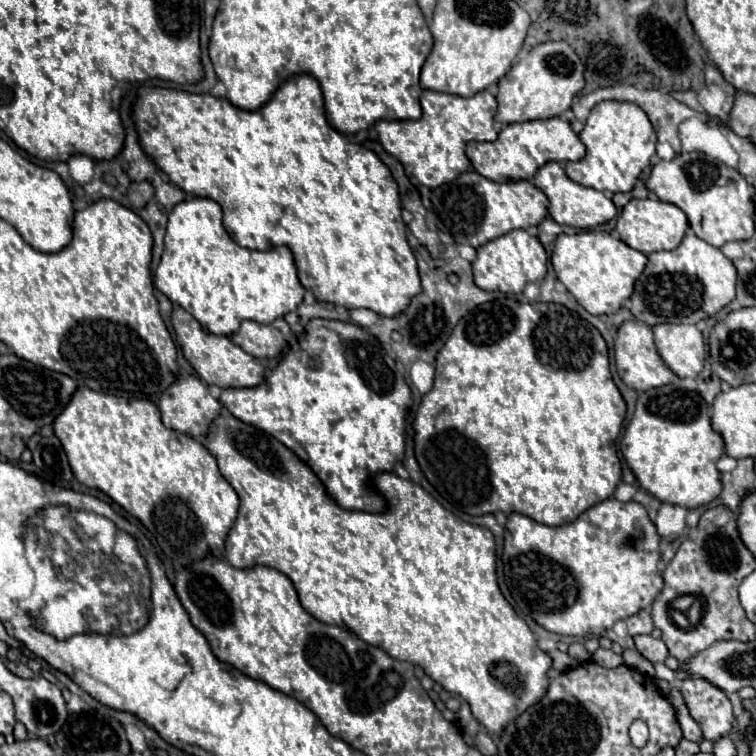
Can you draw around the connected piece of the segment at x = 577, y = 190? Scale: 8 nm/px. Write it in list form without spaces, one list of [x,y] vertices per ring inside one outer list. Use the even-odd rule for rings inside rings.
[[[558,162],[544,164],[536,172],[536,176],[534,176],[532,182],[548,196],[548,200],[550,200],[548,212],[550,212],[550,216],[558,224],[568,224],[568,226],[574,226],[574,228],[592,228],[592,226],[608,222],[608,220],[612,220],[616,216],[616,206],[612,204],[612,200],[604,192],[598,192],[594,188],[586,188],[582,184],[572,182],[564,174],[564,168]]]

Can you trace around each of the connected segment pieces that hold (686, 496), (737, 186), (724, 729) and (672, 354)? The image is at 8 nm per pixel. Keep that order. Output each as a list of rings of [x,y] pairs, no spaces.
[[[674,384],[640,392],[634,416],[624,430],[620,452],[640,488],[660,502],[692,510],[712,502],[722,492],[716,462],[724,454],[724,442],[712,430],[708,406],[698,392],[688,392]]]
[[[682,152],[674,160],[656,162],[646,180],[646,188],[662,202],[676,204],[688,216],[694,234],[716,248],[730,240],[748,240],[754,234],[754,187],[738,170],[710,160],[704,154]]]
[[[688,676],[680,682],[680,692],[692,718],[700,724],[704,738],[716,744],[722,736],[730,734],[736,718],[728,696],[720,692],[720,688],[712,688],[712,684],[700,680],[700,676]]]
[[[656,324],[654,344],[678,378],[696,378],[704,368],[704,338],[690,324]]]

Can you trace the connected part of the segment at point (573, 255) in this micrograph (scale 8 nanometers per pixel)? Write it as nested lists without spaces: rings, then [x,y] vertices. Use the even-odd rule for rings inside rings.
[[[586,230],[572,236],[560,234],[550,256],[556,278],[590,314],[614,314],[624,300],[630,298],[634,282],[642,274],[646,260],[648,258],[642,252],[600,230]]]

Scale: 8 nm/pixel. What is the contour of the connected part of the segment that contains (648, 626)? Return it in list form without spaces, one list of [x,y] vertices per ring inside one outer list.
[[[640,610],[638,614],[626,618],[626,626],[628,626],[628,632],[630,636],[638,636],[638,634],[650,634],[654,624],[652,624],[652,618],[646,610]]]

